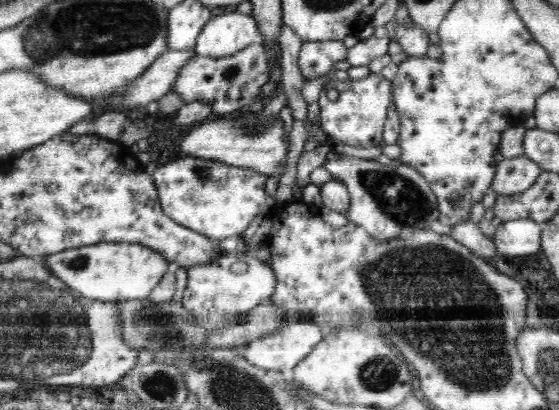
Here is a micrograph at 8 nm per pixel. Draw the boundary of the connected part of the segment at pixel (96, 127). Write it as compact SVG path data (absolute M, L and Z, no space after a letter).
M108 109L98 113L92 118L92 123L75 122L68 128L68 134L77 135L100 135L101 137L118 140L120 131L126 122L126 110L124 109Z

